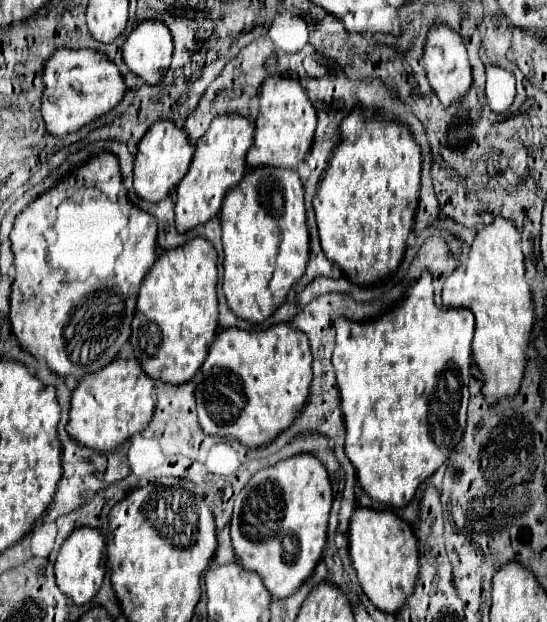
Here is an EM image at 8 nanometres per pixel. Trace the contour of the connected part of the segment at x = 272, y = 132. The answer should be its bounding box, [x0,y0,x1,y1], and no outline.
[247,77,317,169]

